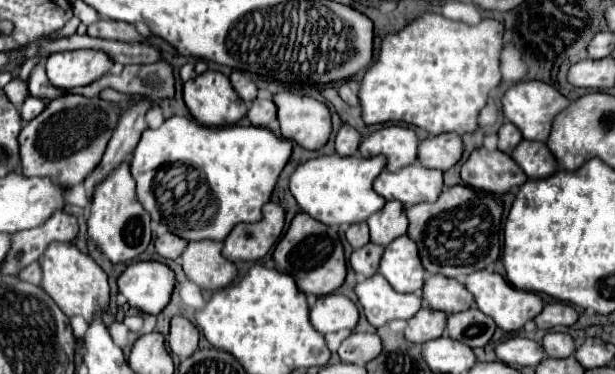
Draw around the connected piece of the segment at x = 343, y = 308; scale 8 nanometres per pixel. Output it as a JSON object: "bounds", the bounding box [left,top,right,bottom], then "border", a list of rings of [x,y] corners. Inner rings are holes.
{"bounds":[309,295,359,333],"border":[[[323,295],[315,301],[315,305],[309,311],[309,319],[311,325],[319,331],[319,333],[333,333],[333,331],[341,331],[341,329],[353,329],[357,325],[359,319],[359,311],[355,307],[355,303],[351,299],[347,299],[345,295]]]}

